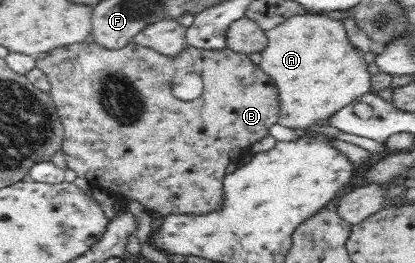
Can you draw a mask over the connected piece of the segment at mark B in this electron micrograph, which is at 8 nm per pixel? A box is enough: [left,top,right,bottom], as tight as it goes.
[35,41,279,218]

